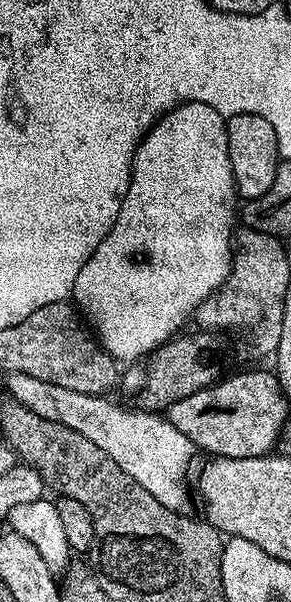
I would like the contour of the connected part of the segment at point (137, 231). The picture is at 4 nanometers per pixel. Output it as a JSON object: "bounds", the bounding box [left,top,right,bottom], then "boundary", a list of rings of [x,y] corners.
{"bounds":[74,101,237,363],"boundary":[[[187,101],[163,114],[135,149],[129,191],[121,203],[121,211],[109,235],[101,239],[97,251],[81,267],[75,284],[74,304],[89,322],[99,344],[112,357],[123,363],[135,363],[154,353],[176,336],[182,330],[179,328],[192,320],[199,304],[227,280],[231,272],[233,230],[237,225],[235,201],[225,118],[213,107],[196,101]]]}

